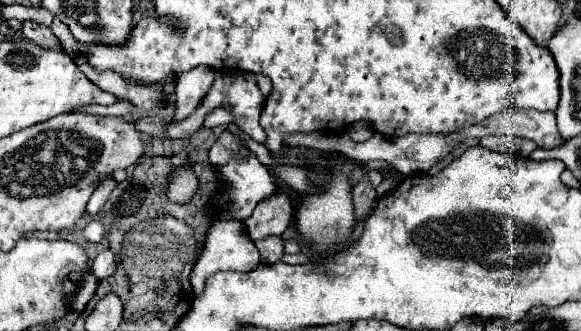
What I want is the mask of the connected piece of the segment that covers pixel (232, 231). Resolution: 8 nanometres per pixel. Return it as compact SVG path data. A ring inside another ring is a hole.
M218 220L218 222L212 222L212 226L208 230L208 236L206 236L206 242L204 242L204 250L202 250L194 270L190 274L194 296L196 298L202 296L206 280L216 272L252 272L258 264L260 264L258 248L250 240L242 220Z

